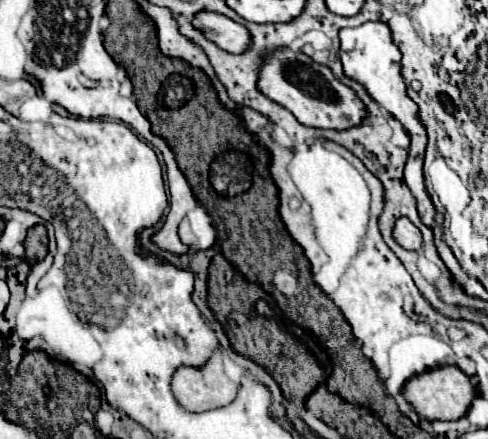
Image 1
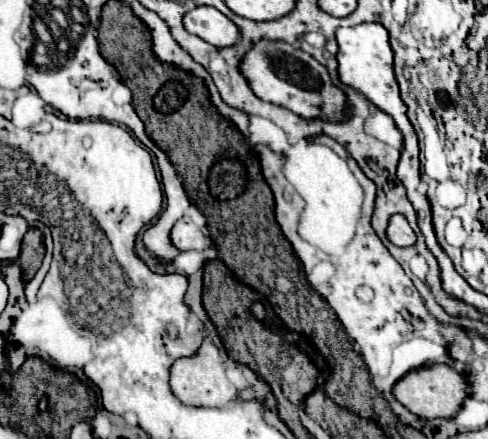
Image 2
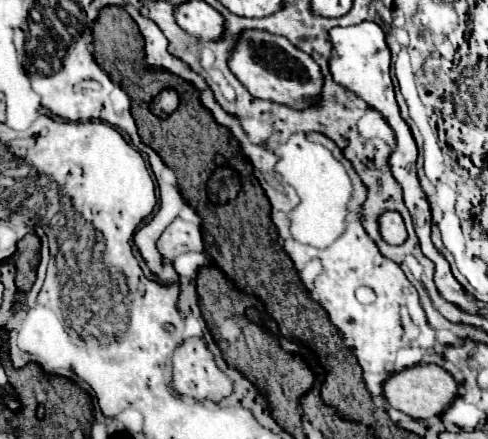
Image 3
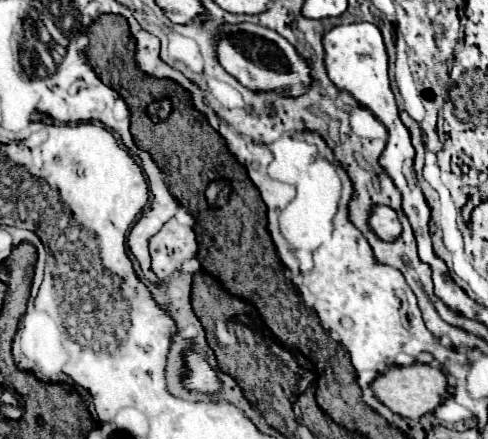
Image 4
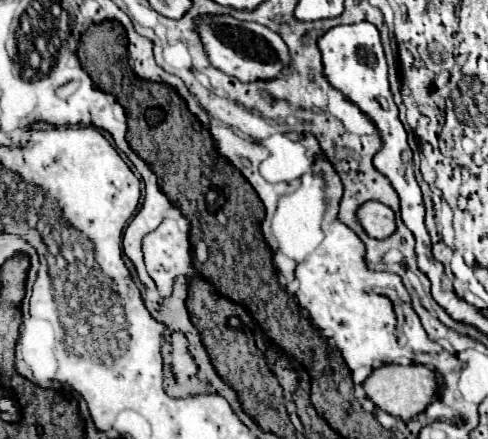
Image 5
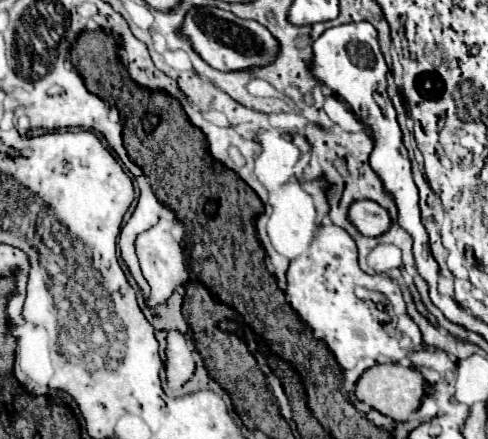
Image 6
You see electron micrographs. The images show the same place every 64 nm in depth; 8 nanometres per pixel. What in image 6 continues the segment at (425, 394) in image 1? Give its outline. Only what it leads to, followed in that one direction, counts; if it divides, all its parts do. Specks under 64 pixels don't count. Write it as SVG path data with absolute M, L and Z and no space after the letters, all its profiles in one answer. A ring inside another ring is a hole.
M374 364L356 382L356 398L360 402L368 404L370 408L378 410L380 414L392 418L394 422L404 422L404 420L408 420L408 416L412 412L418 410L418 406L426 394L424 386L426 386L426 380L414 368L404 368L400 364Z

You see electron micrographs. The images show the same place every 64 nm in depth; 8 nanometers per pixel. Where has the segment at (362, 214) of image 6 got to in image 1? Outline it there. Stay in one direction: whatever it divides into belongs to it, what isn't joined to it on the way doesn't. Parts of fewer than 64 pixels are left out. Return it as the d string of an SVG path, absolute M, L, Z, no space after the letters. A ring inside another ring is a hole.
M404 216L396 220L392 236L406 250L420 250L422 248L422 234L420 234L420 230Z

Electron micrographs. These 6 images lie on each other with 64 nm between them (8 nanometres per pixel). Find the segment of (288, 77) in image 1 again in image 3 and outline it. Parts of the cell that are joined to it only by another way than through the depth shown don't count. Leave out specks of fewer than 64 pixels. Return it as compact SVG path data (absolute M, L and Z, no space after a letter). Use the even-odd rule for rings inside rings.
M244 30L232 48L228 68L256 98L286 104L290 108L306 108L318 102L322 88L318 64L306 52L292 46L284 36L266 30Z

